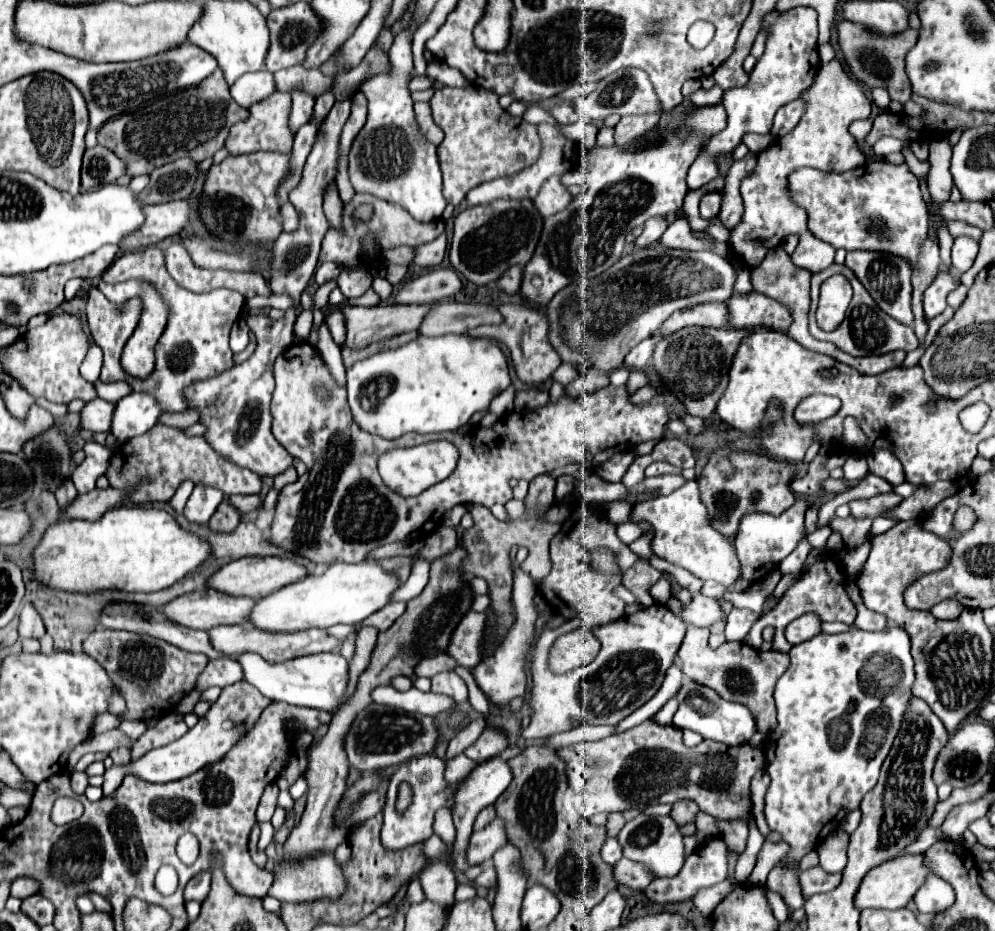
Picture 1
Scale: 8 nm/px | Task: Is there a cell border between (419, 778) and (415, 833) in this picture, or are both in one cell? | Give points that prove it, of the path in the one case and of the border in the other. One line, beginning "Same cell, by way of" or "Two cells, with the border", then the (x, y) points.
Same cell, by way of (420, 806)

